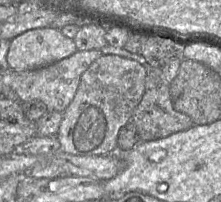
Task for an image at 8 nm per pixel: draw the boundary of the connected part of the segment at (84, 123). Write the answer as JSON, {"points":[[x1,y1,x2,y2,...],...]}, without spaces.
{"points":[[103,54,82,74,76,94,63,112,57,133,61,150,81,156,98,156,118,153,117,139,120,129,131,121,133,111,140,103,144,90,147,71,139,62,119,55]]}

